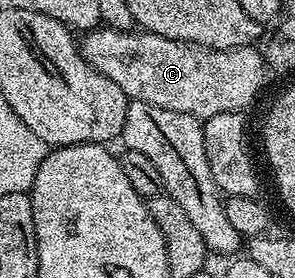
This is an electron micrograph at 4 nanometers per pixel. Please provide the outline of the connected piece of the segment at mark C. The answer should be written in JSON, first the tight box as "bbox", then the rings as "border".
{"bbox":[80,26,268,122],"border":[[[97,26],[81,37],[80,47],[83,58],[100,74],[112,78],[120,90],[130,100],[148,102],[152,106],[160,106],[164,110],[176,110],[180,114],[195,116],[205,122],[212,114],[225,112],[242,112],[258,96],[262,83],[266,80],[268,69],[257,47],[229,48],[200,48],[197,44],[185,44],[172,38],[164,38],[155,32],[131,30],[121,32],[115,28]]]}

